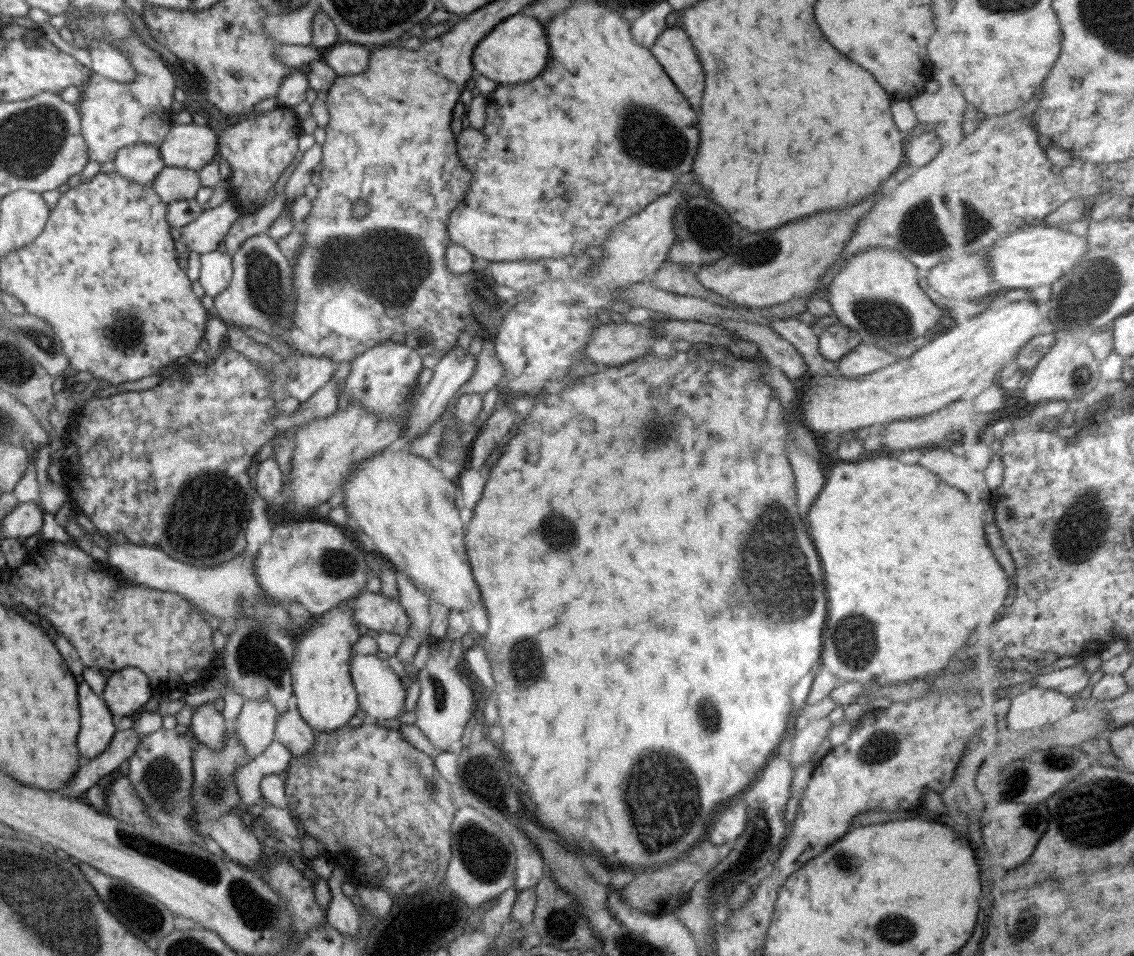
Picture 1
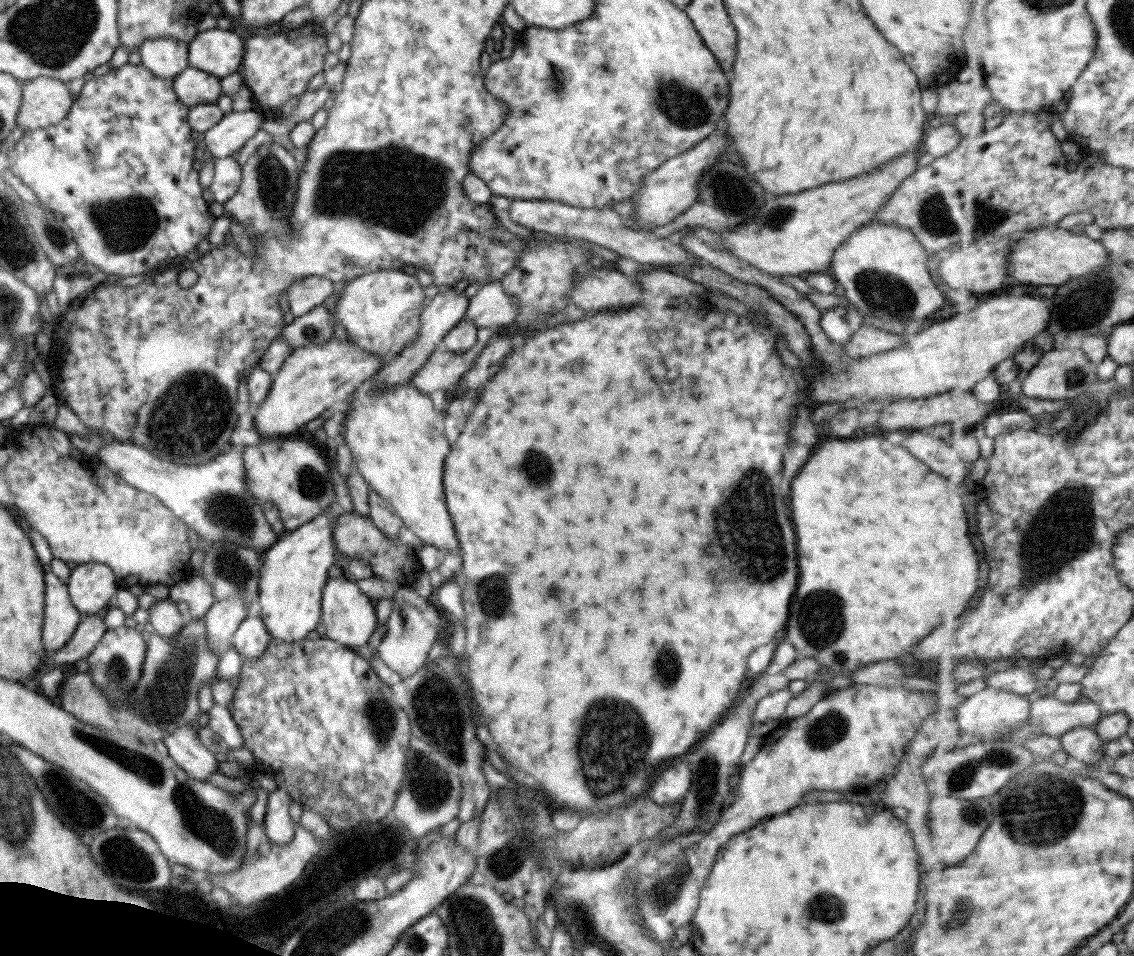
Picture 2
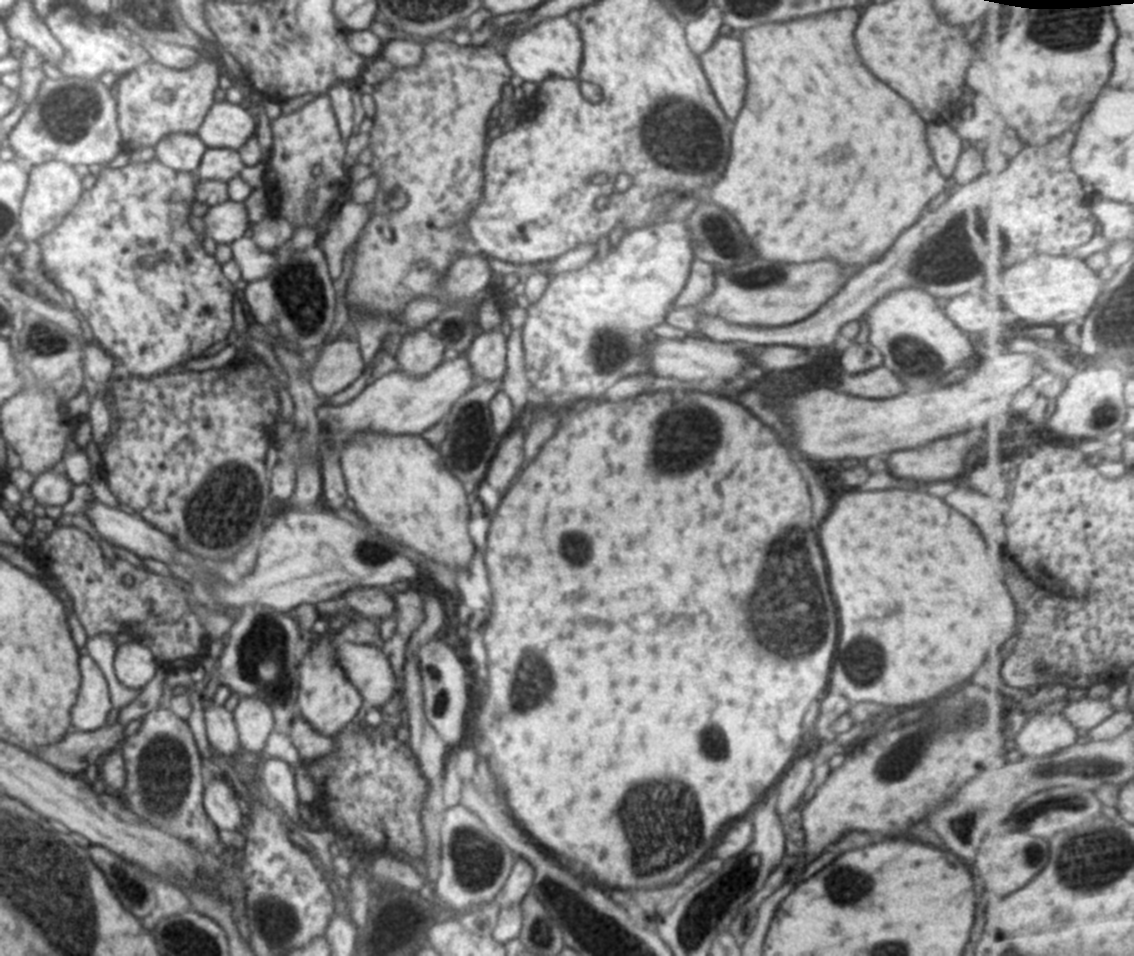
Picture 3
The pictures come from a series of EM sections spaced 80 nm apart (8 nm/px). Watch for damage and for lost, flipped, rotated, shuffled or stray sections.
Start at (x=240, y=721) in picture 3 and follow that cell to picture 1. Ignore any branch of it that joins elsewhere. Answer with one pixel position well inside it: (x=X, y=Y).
(x=256, y=726)

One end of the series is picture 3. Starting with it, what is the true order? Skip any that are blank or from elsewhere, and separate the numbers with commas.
3, 1, 2

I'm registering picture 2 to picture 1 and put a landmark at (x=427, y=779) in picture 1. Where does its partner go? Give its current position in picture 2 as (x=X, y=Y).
(x=380, y=706)

